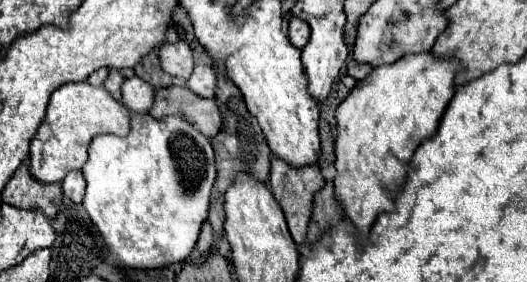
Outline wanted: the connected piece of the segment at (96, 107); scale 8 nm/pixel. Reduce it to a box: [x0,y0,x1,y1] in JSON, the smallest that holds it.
[29,83,131,183]

